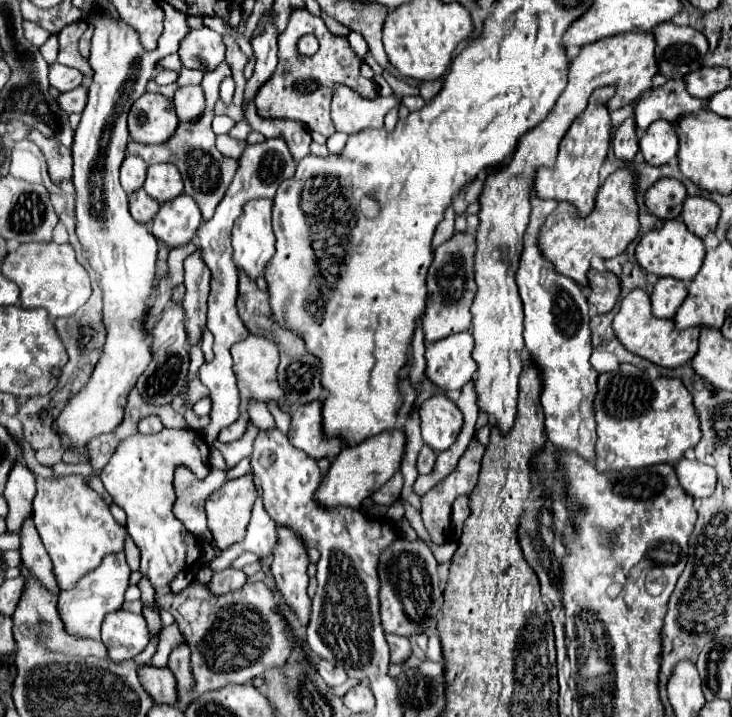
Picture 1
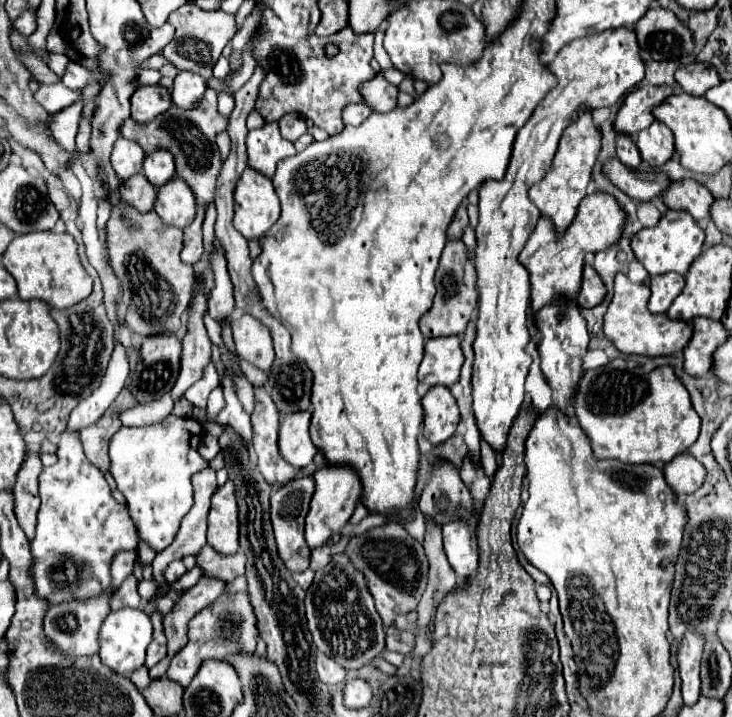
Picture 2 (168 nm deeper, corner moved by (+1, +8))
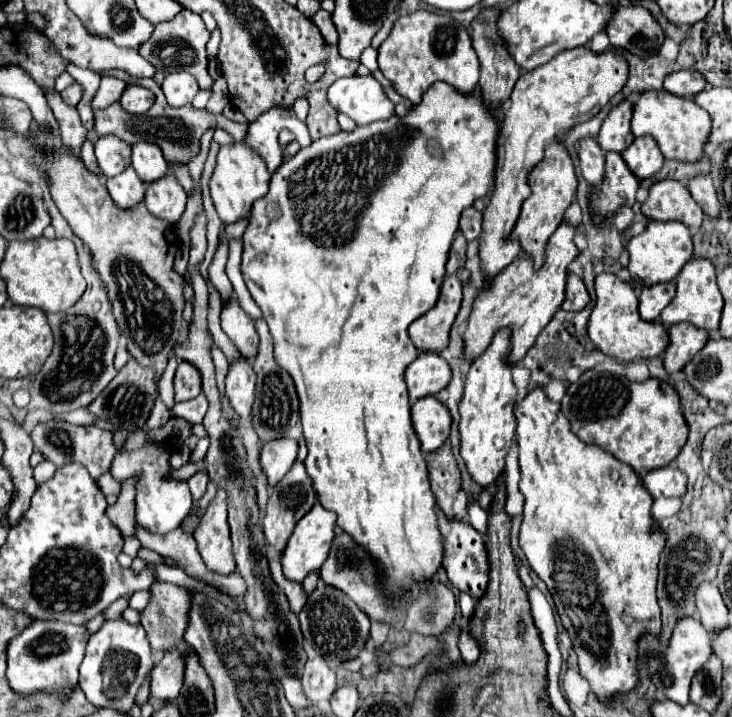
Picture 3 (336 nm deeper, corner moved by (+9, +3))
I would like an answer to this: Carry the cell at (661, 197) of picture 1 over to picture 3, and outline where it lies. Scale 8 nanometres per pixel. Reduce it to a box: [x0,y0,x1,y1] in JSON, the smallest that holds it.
[579,138,603,186]

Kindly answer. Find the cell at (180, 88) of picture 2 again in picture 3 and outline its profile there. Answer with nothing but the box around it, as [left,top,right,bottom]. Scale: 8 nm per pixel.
[161,74,199,108]

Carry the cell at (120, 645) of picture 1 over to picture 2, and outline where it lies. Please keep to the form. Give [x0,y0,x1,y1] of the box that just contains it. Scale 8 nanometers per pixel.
[99,609,153,677]

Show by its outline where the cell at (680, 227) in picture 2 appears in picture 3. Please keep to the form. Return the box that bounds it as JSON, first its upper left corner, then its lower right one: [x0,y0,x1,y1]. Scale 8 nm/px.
[627,220,693,286]

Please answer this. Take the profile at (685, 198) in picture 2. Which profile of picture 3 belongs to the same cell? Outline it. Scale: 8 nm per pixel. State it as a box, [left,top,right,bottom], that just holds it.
[641,180,705,232]

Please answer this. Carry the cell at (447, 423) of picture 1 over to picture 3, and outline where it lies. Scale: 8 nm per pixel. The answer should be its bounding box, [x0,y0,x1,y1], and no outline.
[411,396,451,452]

